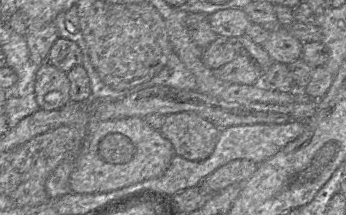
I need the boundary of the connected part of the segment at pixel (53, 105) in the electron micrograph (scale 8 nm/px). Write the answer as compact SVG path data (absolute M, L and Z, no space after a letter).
M49 62L38 67L35 79L35 97L40 109L52 111L70 103L70 81L67 73Z

